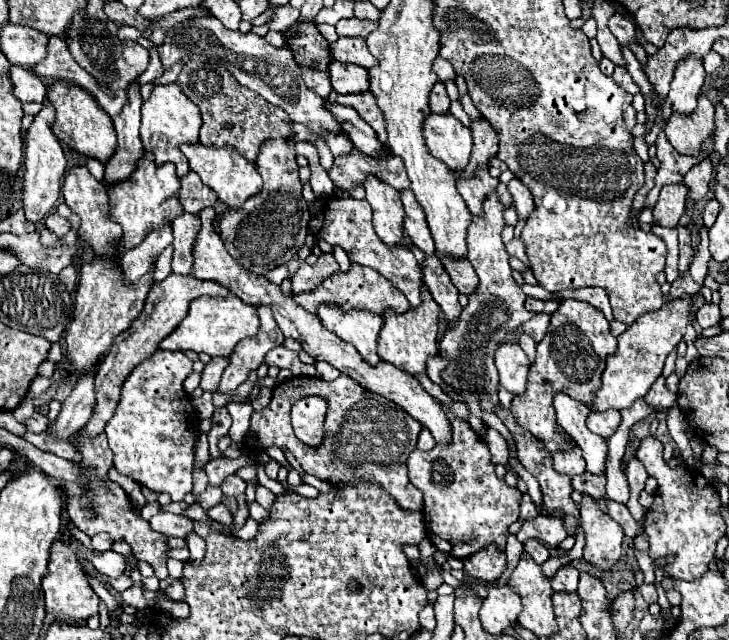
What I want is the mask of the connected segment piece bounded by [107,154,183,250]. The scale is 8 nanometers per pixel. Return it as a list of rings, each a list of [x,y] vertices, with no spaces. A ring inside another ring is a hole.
[[[145,154],[141,158],[137,170],[133,172],[133,176],[127,182],[115,184],[113,188],[107,190],[109,200],[113,202],[113,208],[111,208],[113,222],[117,222],[123,228],[125,250],[131,250],[137,244],[141,244],[141,240],[153,228],[159,228],[161,224],[171,224],[171,220],[181,216],[183,206],[179,202],[179,190],[181,190],[181,182],[175,174],[175,166],[173,164],[155,166],[151,154]]]

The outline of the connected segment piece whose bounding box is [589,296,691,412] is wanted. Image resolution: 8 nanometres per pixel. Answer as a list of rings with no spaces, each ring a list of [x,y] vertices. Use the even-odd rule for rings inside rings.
[[[679,298],[673,302],[667,302],[657,312],[649,312],[641,316],[635,324],[631,324],[617,340],[619,348],[615,354],[607,358],[607,366],[601,376],[601,388],[595,392],[591,400],[591,410],[603,412],[603,410],[623,410],[631,408],[633,402],[647,394],[651,384],[657,380],[657,376],[663,370],[663,362],[671,350],[683,340],[685,326],[689,322],[689,310],[691,310],[691,298]]]

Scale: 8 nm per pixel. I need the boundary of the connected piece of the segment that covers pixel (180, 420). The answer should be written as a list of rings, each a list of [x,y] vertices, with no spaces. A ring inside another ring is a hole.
[[[157,350],[149,356],[141,366],[135,366],[133,372],[125,378],[121,386],[121,400],[119,406],[105,426],[105,434],[109,440],[109,448],[113,450],[113,466],[119,474],[133,478],[141,486],[147,486],[153,492],[167,492],[173,502],[181,502],[185,494],[193,488],[193,458],[195,458],[195,440],[199,434],[199,416],[195,408],[185,396],[183,380],[193,372],[193,362],[183,352],[169,352]]]

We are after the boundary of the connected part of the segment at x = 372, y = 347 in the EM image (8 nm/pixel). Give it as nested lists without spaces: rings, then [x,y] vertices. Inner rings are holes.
[[[321,304],[317,316],[327,330],[337,334],[341,340],[353,344],[371,366],[379,364],[377,340],[383,328],[383,316],[365,310],[339,312],[329,304]]]

